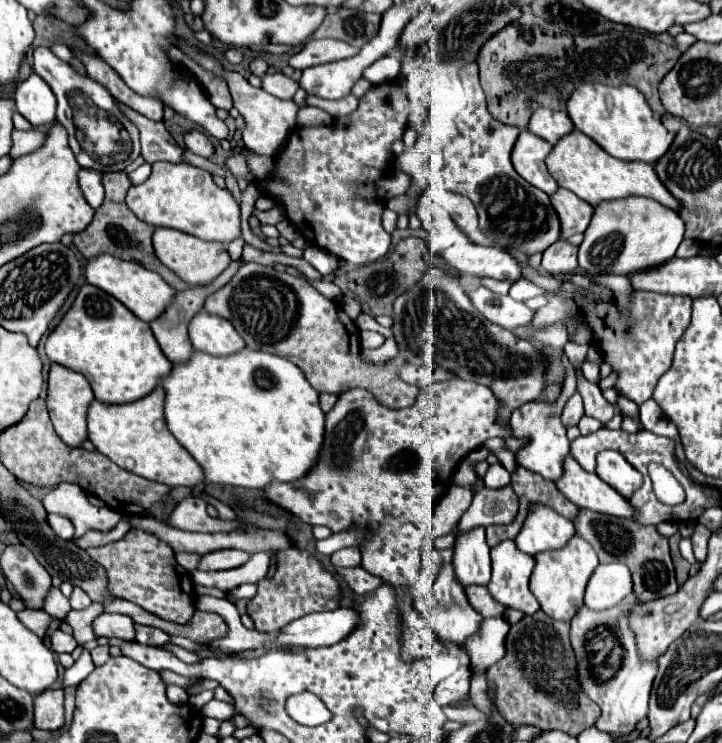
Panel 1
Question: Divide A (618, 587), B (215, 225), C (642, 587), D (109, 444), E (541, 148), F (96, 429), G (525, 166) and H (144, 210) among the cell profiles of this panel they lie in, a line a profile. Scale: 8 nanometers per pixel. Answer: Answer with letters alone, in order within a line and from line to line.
A
B H
C
D F
E G

